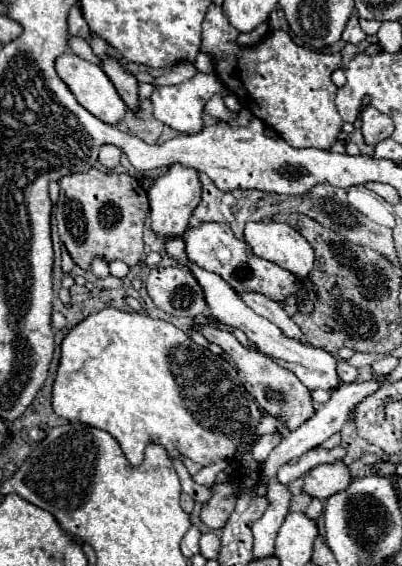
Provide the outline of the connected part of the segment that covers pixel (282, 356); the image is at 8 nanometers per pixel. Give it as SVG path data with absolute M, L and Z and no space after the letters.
M167 237L165 239L165 251L169 257L173 257L175 261L179 261L181 265L189 267L189 271L195 275L195 279L199 281L199 285L203 287L203 293L205 293L205 301L209 305L209 311L213 315L213 319L217 319L219 323L223 325L229 325L229 327L235 327L235 329L241 329L249 341L265 355L269 355L277 365L289 369L307 389L325 389L325 391L331 391L335 389L341 381L337 377L337 371L335 371L335 357L331 353L327 353L325 349L319 349L319 347L313 347L313 345L303 345L303 343L297 343L295 339L285 339L285 335L281 335L281 329L277 325L273 325L269 319L257 315L251 307L245 305L245 301L215 273L209 273L205 269L201 269L199 265L191 263L187 253L185 253L185 241L183 237Z

